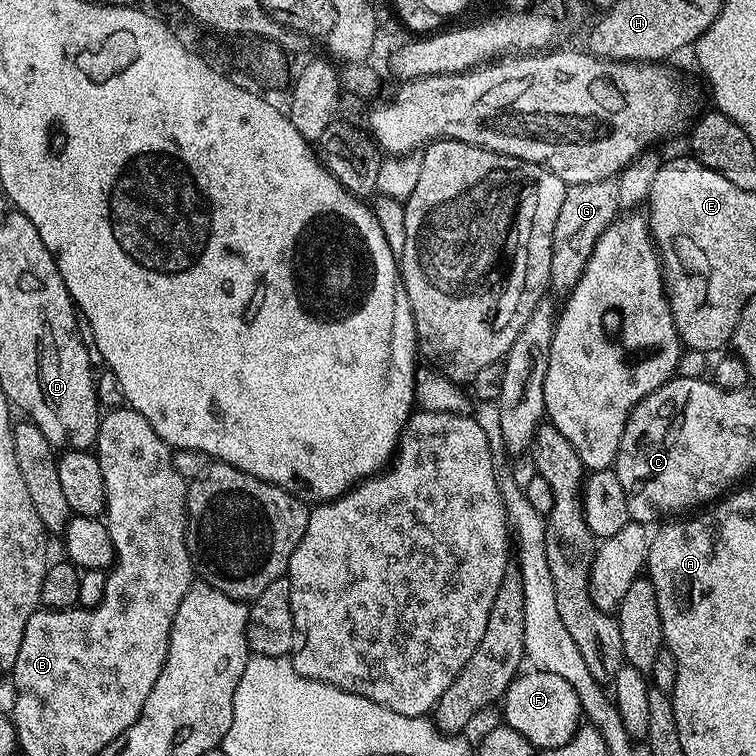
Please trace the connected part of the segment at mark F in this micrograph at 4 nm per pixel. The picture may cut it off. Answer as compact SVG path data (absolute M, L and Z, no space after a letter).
M539 670L526 672L517 675L503 694L503 723L518 730L518 734L522 734L522 738L529 740L537 750L557 748L570 742L582 724L580 703L578 694L574 694L574 686L570 686L566 678L558 678L558 674Z

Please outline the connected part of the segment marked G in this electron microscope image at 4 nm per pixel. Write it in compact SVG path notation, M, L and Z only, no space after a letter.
M618 179L599 180L585 184L569 184L564 189L562 210L558 210L558 222L552 235L552 257L550 258L550 288L553 293L571 292L582 278L582 270L598 242L598 238L621 215L618 202Z

